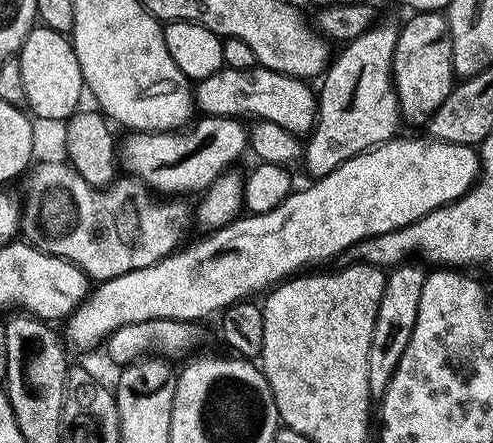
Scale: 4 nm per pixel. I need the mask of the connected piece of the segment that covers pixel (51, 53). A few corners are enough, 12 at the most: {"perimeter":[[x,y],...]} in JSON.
{"perimeter":[[36,25],[17,57],[27,106],[62,123],[85,94],[66,33]]}

